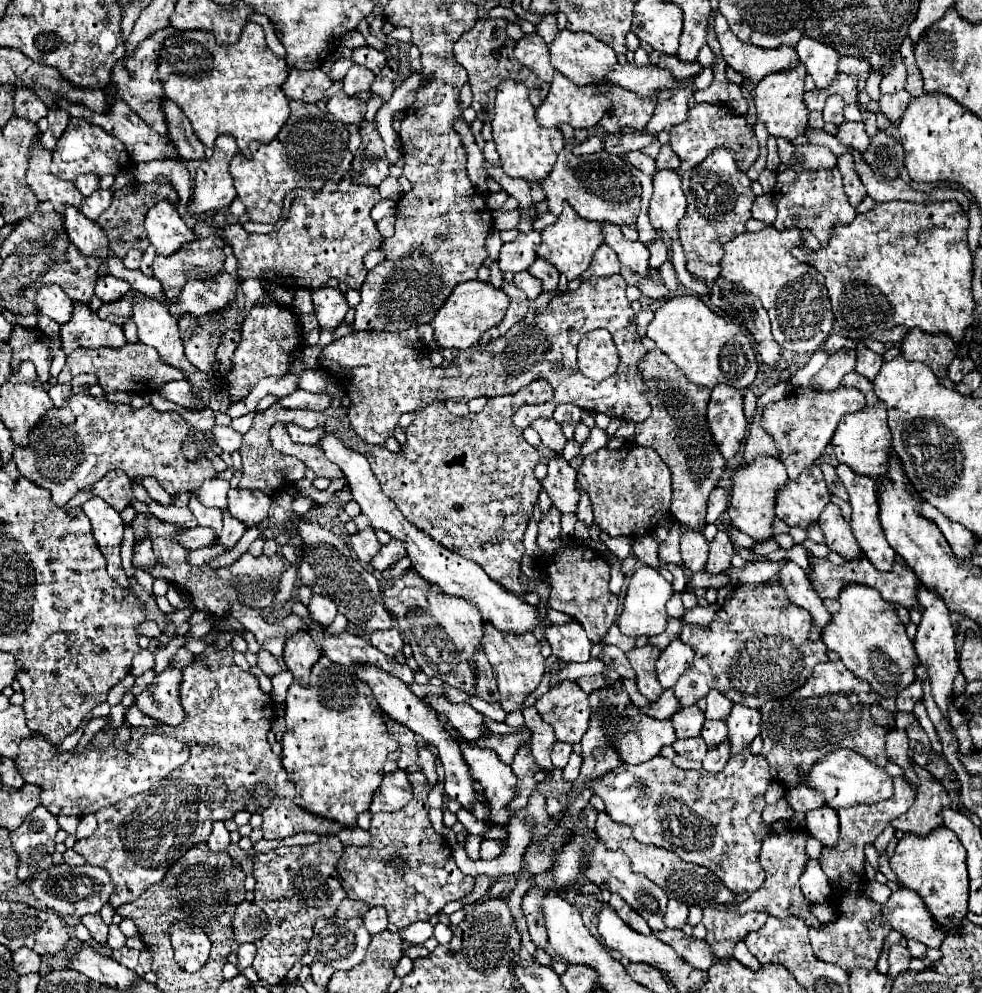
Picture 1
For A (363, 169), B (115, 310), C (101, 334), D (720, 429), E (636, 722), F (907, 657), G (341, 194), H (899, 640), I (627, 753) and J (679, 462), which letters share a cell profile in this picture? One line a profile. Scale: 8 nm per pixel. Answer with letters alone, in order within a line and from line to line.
A
B
C
D
E I
F H
G
J

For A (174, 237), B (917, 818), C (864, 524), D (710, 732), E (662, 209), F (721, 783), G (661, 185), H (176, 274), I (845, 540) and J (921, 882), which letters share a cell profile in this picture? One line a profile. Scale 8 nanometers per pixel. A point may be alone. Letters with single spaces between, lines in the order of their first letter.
A
B
C
D
E G
F
H
I
J

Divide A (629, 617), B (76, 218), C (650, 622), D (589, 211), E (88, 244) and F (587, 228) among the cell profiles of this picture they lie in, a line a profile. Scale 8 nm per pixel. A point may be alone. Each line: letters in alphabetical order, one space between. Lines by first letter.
A C
B E
D
F

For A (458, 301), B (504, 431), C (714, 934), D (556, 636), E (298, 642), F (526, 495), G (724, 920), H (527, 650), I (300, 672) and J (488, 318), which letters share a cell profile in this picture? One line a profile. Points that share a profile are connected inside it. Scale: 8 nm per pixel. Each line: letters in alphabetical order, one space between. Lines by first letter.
A J
B F
C G
D
E I
H

